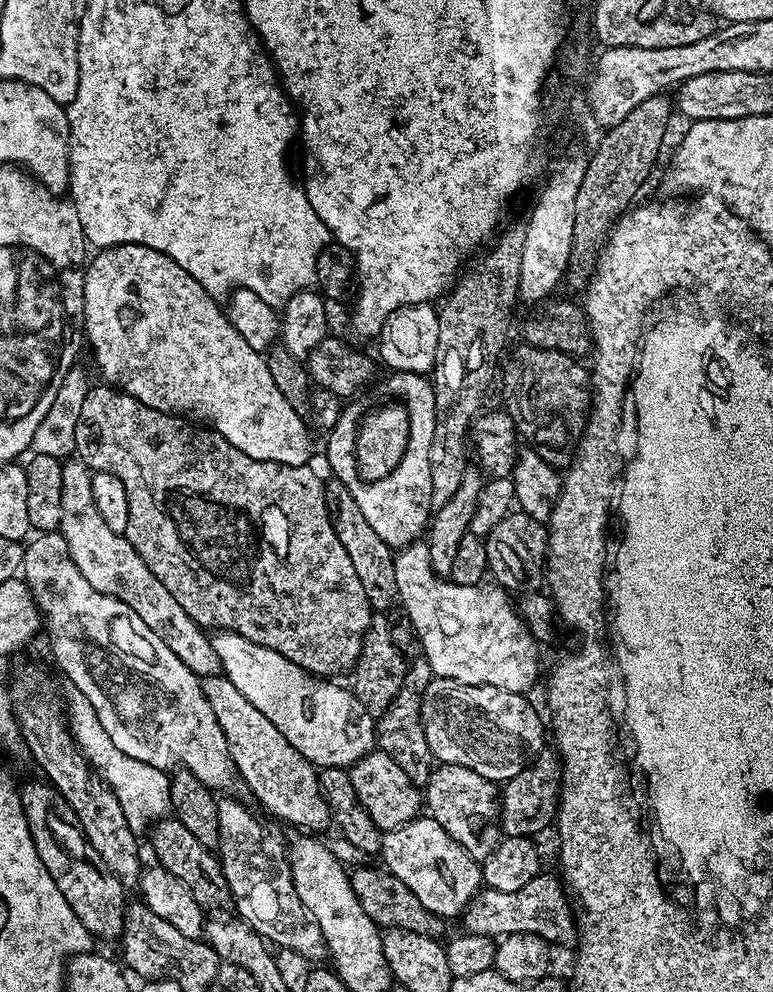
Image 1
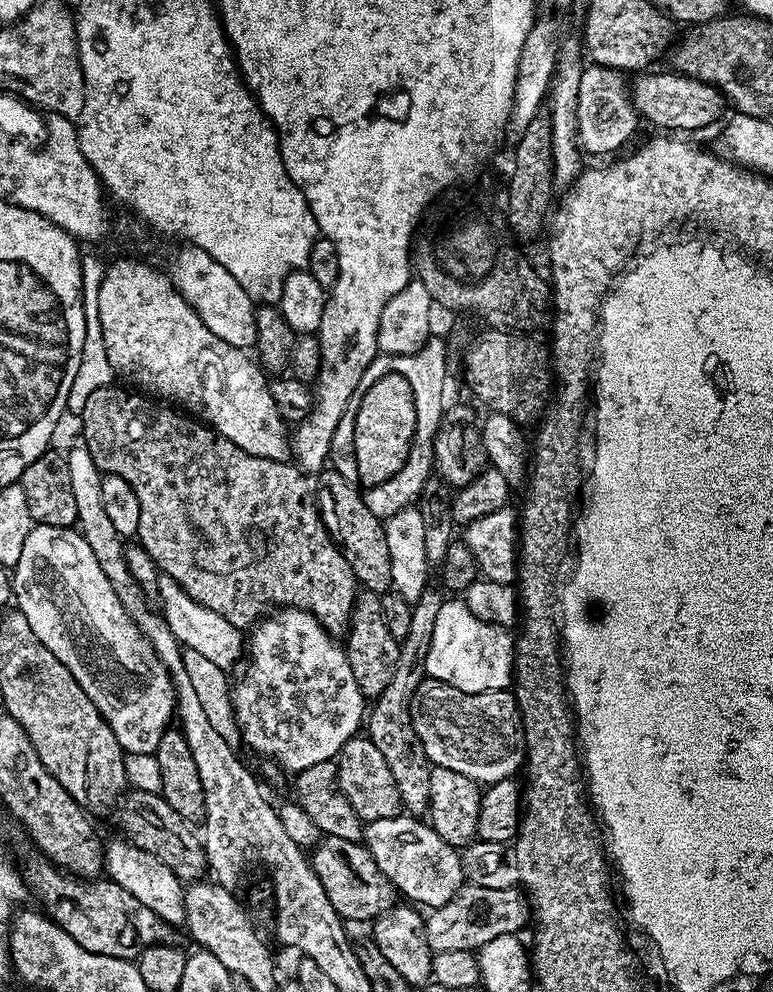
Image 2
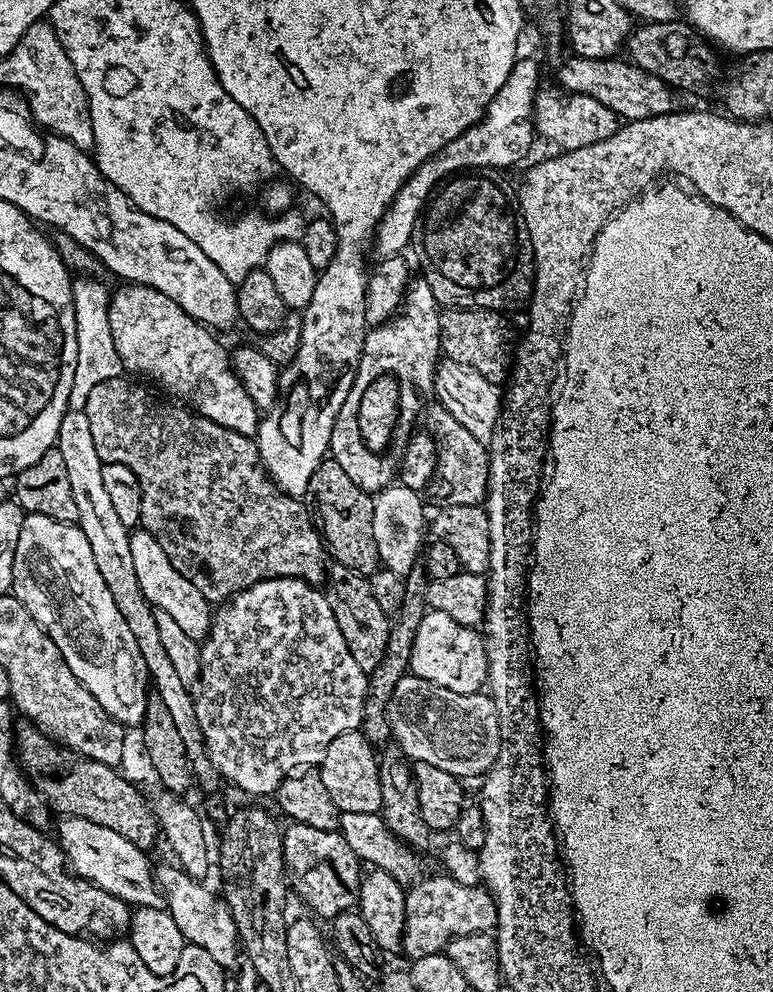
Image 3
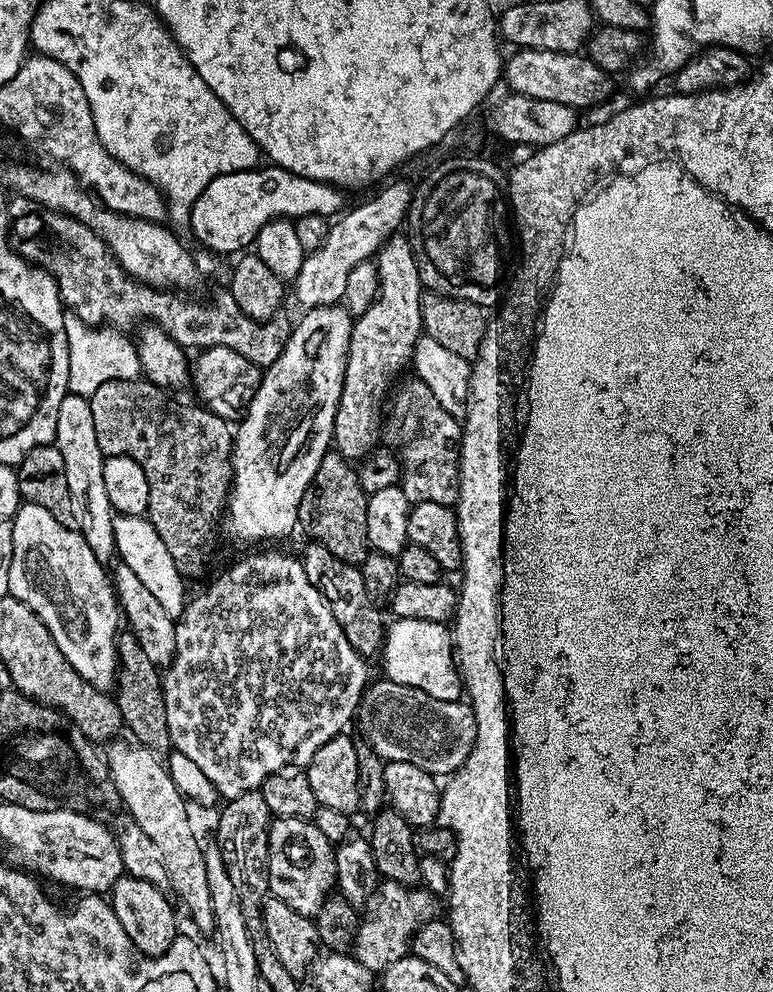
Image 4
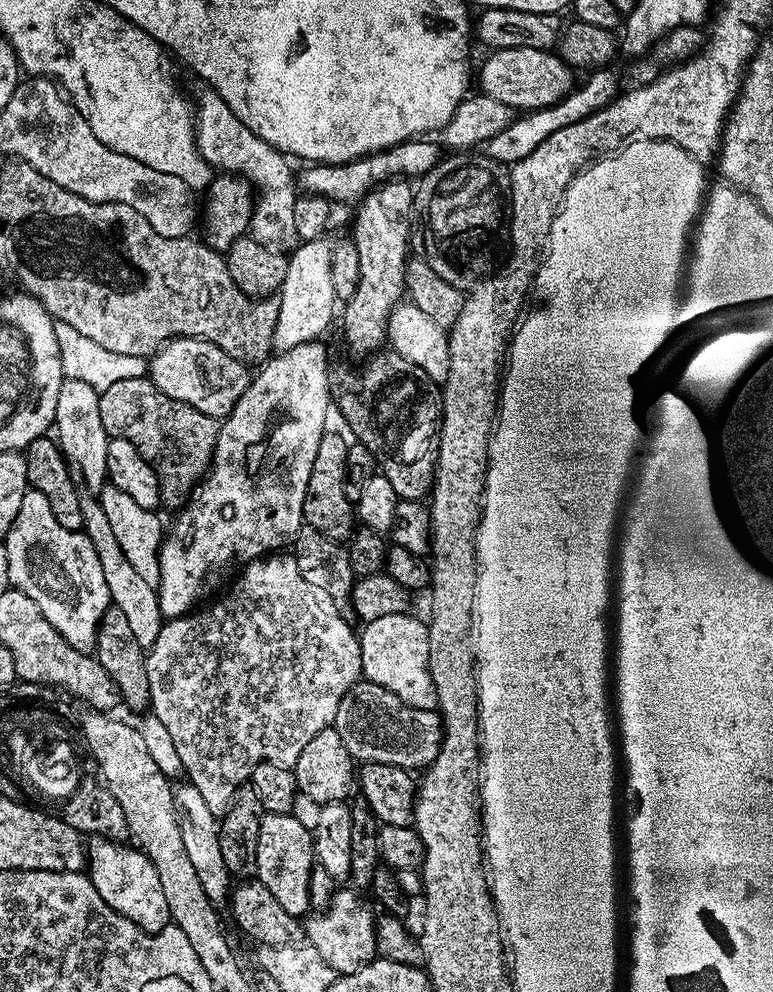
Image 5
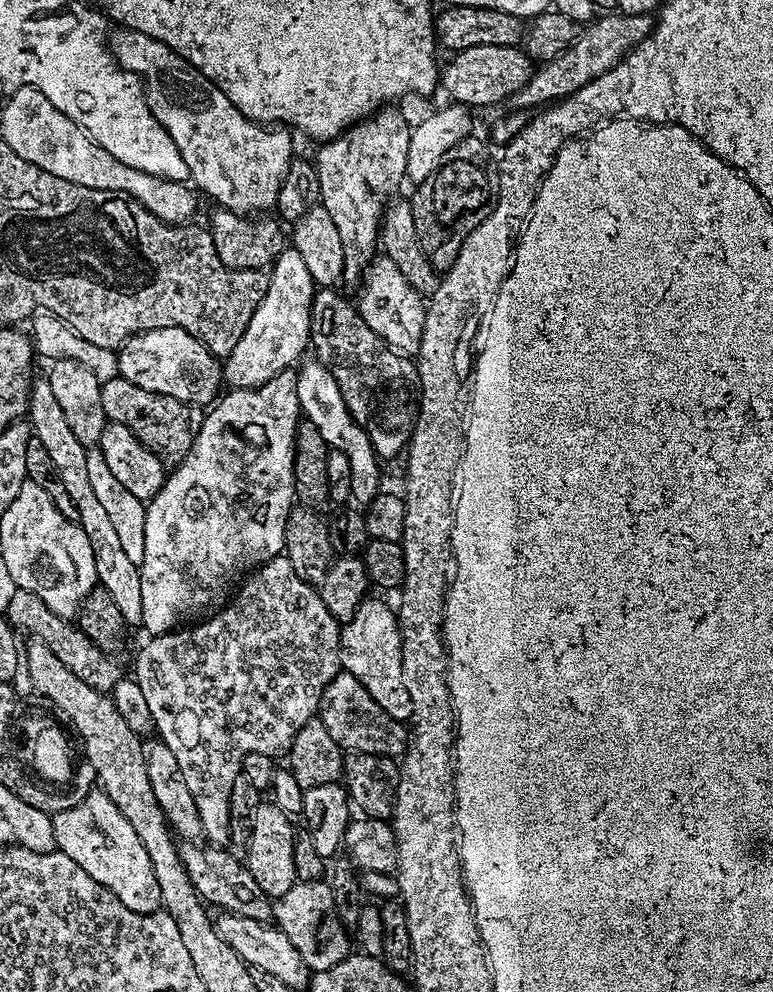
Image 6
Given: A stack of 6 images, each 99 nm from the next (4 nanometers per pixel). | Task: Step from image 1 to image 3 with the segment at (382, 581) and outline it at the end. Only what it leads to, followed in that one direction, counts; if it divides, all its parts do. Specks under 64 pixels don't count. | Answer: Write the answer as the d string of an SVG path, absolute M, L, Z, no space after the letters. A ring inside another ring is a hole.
M325 458L317 470L314 470L308 483L308 492L314 504L313 517L322 520L319 520L318 526L331 559L365 578L375 573L381 563L374 540L375 499L371 493L362 490L356 482L352 482L347 477L346 470L331 458Z

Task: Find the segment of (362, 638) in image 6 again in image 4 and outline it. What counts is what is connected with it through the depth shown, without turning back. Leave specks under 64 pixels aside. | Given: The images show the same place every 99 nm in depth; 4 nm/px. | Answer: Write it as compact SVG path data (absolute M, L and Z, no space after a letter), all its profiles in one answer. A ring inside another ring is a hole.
M393 619L387 625L382 657L383 675L402 686L425 691L430 698L457 700L462 696L460 670L454 655L452 634L447 623ZM393 622L393 624L392 624Z

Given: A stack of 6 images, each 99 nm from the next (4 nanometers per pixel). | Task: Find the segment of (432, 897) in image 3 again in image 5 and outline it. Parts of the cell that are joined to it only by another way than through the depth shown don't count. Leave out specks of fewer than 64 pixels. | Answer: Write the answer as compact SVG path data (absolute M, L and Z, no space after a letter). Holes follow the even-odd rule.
M337 889L326 912L312 914L306 920L306 940L336 969L339 975L348 975L377 957L377 915L366 904L354 906L353 891Z

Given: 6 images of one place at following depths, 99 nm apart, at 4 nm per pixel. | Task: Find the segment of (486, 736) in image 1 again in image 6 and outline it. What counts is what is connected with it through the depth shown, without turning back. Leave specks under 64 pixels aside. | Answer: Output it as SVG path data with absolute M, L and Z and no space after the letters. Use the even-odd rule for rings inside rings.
M340 671L325 688L318 714L330 737L344 752L360 752L397 759L408 749L409 727L403 721L390 718L378 702L370 697L370 692L349 672Z

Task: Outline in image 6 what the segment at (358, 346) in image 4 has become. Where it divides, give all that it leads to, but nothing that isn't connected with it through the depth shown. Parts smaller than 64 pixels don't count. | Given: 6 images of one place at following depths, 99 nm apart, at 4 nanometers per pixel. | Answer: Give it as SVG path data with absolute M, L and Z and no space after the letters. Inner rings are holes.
M385 106L380 111L361 120L360 123L353 124L348 131L337 136L335 140L329 140L319 145L320 153L316 156L316 172L320 175L318 200L328 211L330 218L334 218L334 224L338 226L338 234L342 237L343 279L345 281L358 279L360 267L368 259L370 259L369 261L373 259L372 251L378 248L386 205L397 195L395 192L399 190L400 183L408 176L408 155L414 128L411 123L408 125L407 118L396 108L399 107Z

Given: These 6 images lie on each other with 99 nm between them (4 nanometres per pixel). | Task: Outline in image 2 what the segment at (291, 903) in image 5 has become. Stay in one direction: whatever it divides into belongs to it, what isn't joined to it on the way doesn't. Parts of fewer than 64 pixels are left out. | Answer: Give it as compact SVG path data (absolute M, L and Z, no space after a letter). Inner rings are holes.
M324 836L320 842L321 844L310 852L310 863L314 874L322 882L322 890L326 890L326 898L330 898L330 902L341 920L372 922L382 913L397 907L398 891L395 885L378 868L363 843L333 836Z

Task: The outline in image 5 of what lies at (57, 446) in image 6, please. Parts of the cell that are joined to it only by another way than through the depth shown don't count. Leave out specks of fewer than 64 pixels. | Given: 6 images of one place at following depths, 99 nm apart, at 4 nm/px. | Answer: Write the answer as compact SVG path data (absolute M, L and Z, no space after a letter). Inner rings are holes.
M80 496L82 506L82 518L84 519L85 534L90 538L94 550L98 554L98 562L102 565L102 575L106 578L106 586L110 590L112 604L118 610L122 610L126 623L130 626L134 638L138 638L138 646L145 650L154 646L155 639L158 638L162 625L160 614L160 600L157 589L146 578L141 578L130 566L130 561L126 559L126 554L122 554L122 546L118 546L118 538L114 538L114 530L110 526L110 521L106 518L106 510L102 510L99 499Z

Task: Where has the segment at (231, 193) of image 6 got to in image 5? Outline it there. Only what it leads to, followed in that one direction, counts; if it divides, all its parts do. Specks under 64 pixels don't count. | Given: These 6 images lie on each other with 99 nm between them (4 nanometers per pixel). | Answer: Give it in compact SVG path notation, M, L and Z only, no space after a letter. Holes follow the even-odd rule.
M204 90L204 93L194 100L194 127L196 148L205 165L212 167L213 164L221 173L243 176L255 189L252 215L247 229L252 239L277 250L295 249L298 237L294 230L294 202L298 188L294 183L294 169L288 165L291 164L289 157L279 152L273 144L258 138L258 134L251 132L228 109L222 97L211 90Z

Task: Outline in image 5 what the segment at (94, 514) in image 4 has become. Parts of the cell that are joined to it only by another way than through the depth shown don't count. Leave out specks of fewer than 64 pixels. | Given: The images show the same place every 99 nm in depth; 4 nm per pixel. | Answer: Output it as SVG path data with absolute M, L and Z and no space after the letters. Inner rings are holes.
M65 379L58 390L58 406L54 425L54 436L65 461L75 469L78 476L78 471L80 471L85 486L93 490L105 487L108 478L106 446L110 437L102 426L102 416L98 414L99 401L100 393L93 386L87 385L86 382Z

